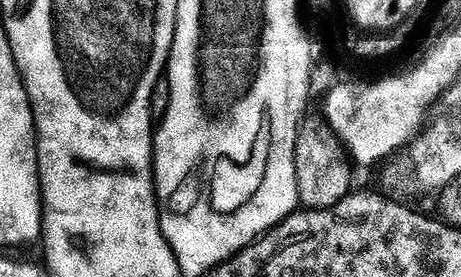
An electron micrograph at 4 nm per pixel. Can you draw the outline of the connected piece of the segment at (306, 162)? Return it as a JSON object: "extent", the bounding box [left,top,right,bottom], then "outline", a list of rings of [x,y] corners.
{"extent":[295,112,353,210],"outline":[[[317,112],[306,115],[307,113],[297,124],[295,139],[295,175],[299,183],[299,204],[307,210],[330,208],[351,194],[353,164],[327,120]]]}

